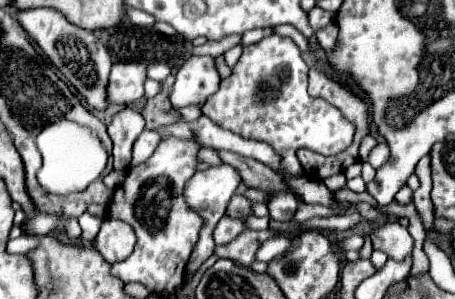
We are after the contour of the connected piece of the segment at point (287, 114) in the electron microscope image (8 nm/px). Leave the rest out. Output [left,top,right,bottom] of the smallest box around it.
[205,33,353,177]

